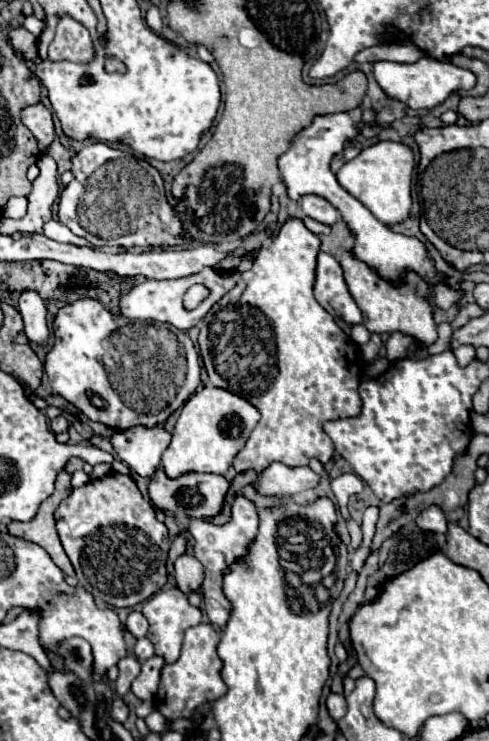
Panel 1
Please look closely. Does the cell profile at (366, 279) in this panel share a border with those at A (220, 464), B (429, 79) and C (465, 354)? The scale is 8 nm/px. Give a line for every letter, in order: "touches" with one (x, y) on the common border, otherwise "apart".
A: apart
B: apart
C: apart

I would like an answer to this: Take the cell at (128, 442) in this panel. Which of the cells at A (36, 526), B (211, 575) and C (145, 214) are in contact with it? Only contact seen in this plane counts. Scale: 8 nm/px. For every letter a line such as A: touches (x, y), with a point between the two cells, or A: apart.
A: apart
B: apart
C: apart

